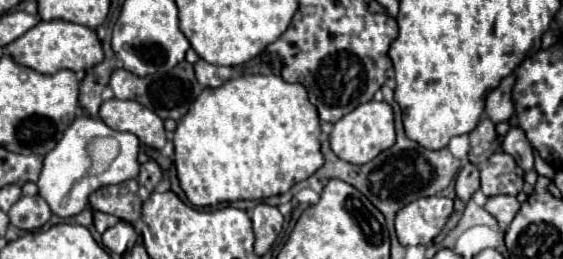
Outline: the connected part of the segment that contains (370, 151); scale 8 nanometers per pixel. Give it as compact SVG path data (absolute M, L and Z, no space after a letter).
M368 101L364 105L358 105L354 111L344 115L338 123L334 123L334 129L330 133L330 147L332 151L348 163L364 165L372 161L378 153L390 149L396 141L394 131L394 113L392 107L386 101Z

